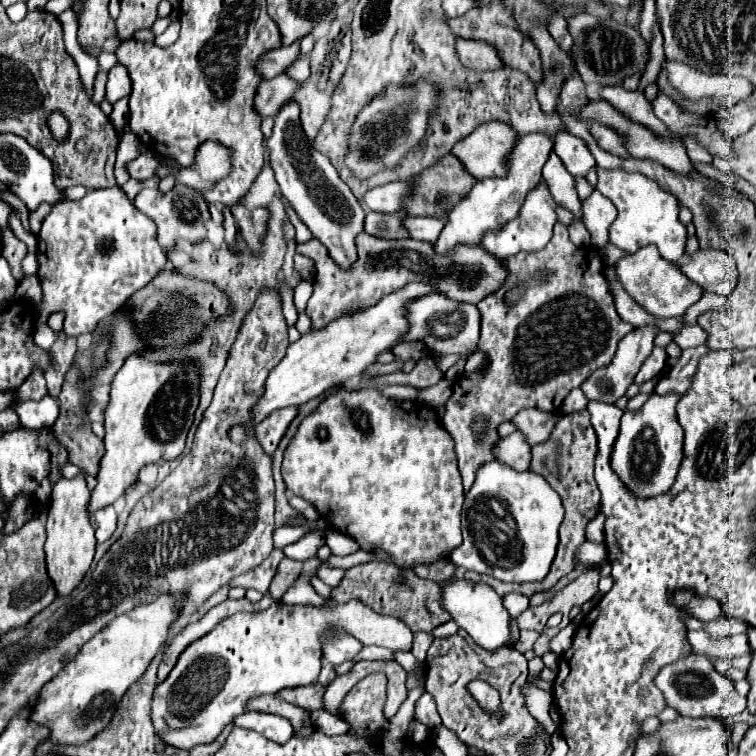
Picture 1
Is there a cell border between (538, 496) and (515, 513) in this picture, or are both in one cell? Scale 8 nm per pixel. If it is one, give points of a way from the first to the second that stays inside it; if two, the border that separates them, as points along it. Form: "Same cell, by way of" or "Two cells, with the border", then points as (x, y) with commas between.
Same cell, by way of (521, 501)

